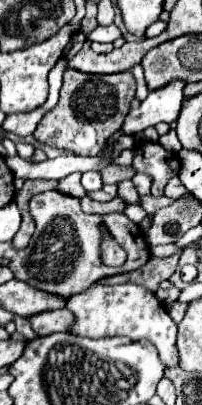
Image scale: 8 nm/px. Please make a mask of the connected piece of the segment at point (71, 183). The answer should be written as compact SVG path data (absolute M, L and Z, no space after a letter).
M71 173L63 179L59 179L59 191L73 195L73 197L83 197L87 191L81 185L81 173Z

